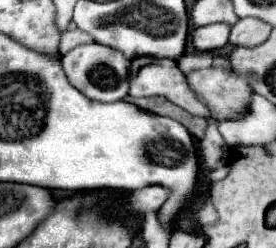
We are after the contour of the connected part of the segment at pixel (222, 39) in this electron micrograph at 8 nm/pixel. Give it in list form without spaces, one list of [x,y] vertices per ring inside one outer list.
[[[213,23],[213,25],[197,27],[191,35],[191,43],[197,51],[209,53],[215,49],[221,49],[227,43],[229,31],[231,31],[231,25],[225,25],[225,23]]]

